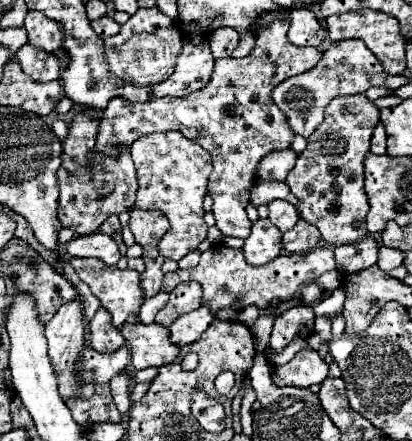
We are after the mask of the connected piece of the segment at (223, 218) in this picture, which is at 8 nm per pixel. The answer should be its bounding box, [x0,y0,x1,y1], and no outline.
[95,18,321,238]

